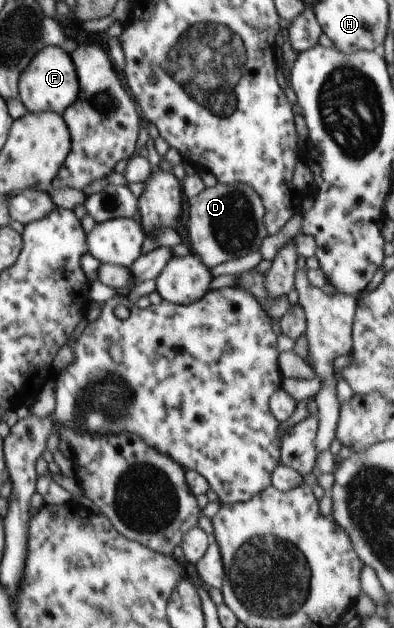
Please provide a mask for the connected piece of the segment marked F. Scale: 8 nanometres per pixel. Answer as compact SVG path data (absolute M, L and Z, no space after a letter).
M59 47L40 50L19 77L21 102L29 113L51 111L62 115L78 99L80 84L70 53Z

